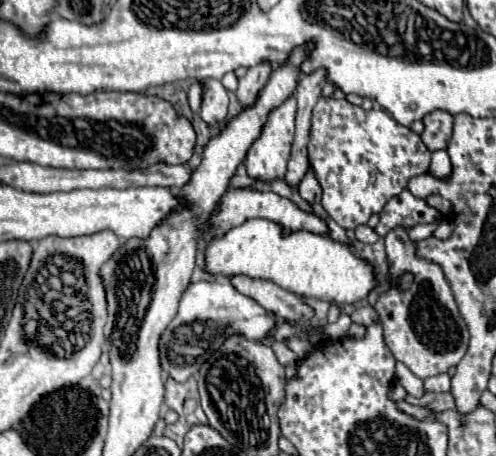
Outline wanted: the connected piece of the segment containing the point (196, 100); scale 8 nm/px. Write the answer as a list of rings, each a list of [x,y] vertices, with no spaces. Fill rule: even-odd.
[[[192,82],[190,90],[188,90],[188,100],[190,100],[190,108],[194,112],[200,112],[200,104],[202,104],[202,86],[198,82]]]

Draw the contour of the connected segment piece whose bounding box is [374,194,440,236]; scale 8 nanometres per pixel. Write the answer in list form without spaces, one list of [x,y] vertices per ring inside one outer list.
[[[398,194],[380,212],[380,222],[374,228],[378,236],[386,236],[392,228],[404,226],[412,228],[416,224],[430,224],[440,218],[440,212],[426,204],[426,200],[416,198],[414,194]]]

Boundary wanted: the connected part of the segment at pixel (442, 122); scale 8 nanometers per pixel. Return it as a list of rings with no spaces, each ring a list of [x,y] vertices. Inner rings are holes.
[[[434,110],[422,118],[424,132],[420,134],[420,138],[430,152],[446,150],[448,140],[452,136],[452,120],[452,114],[444,110]]]

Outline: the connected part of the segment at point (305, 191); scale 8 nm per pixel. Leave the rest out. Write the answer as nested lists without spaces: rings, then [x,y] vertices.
[[[308,170],[308,174],[304,176],[304,180],[300,182],[300,186],[298,186],[298,192],[300,192],[300,196],[302,196],[302,198],[304,198],[308,204],[320,202],[322,190],[320,190],[320,184],[316,182],[316,176],[312,174],[312,170]]]

